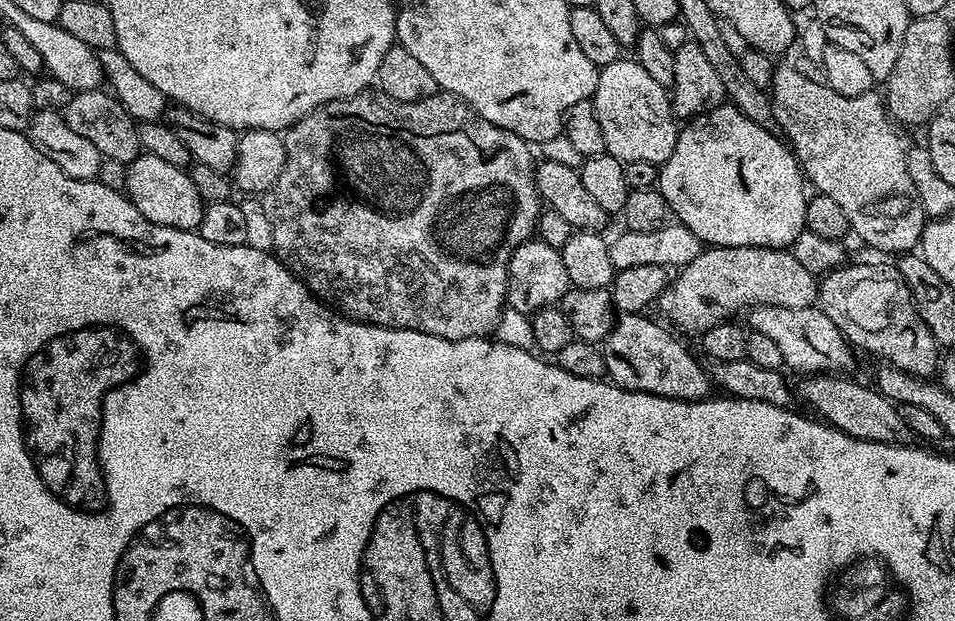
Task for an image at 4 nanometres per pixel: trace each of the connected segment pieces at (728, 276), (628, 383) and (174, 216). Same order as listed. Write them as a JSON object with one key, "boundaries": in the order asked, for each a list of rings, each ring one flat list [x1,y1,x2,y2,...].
{"boundaries":[[[708,246,694,258,694,262,683,265,677,272,680,273,671,277,668,287,660,295,658,308,668,315,667,323,677,324,681,333,702,334,715,324,731,321,735,312,743,313,761,304,810,308,818,300,817,277,812,276,787,248]],[[624,314,617,319,612,333,602,342,607,379,631,392,675,400,705,399,710,392,709,369,692,357,691,350,679,340,679,335,671,336,663,323,655,324,648,318,644,314]],[[141,151,127,165,126,195,142,218,158,226,170,226,187,232,199,229,206,205,198,194,198,186,194,186,191,175,185,169,162,162,146,151]]]}

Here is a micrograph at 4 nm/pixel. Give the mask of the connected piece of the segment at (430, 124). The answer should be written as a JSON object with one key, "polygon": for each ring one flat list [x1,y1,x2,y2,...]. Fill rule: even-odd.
{"polygon":[[365,90,341,100,323,104,283,133,286,146,286,166,278,174,278,182,263,197,267,218,270,220,273,246,271,251,281,264,312,291,317,300,328,305,339,315,362,324,377,324,383,328,418,330,447,340,488,338,496,331,496,320,488,320,488,312,499,313,508,295,508,263,512,252,520,244,533,239,536,223,540,221,542,201,536,187,533,149,510,130,502,130,482,118,469,104,437,90,430,98,418,102,398,102,379,90]]}

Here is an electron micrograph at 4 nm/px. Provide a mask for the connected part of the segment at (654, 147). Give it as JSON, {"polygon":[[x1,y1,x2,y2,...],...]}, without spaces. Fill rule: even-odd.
{"polygon":[[621,58,601,68,591,102,602,125,605,153,618,158,621,164,650,162,663,166,674,154,678,117,672,112,669,89,654,82,639,60]]}

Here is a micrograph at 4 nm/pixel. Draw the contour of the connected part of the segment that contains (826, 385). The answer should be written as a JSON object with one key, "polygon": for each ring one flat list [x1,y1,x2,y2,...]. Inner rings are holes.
{"polygon":[[813,373,810,375,807,375,800,384,800,392,798,388,798,394,801,396,818,412,816,413,823,421,826,421,827,423,831,424,832,427,838,428,842,430,844,433,850,434,851,437,856,437,859,440,864,441,876,441,876,442,882,442,883,444,912,444,915,441,915,435,912,433,910,428,904,424,904,420,900,418,900,414,898,412,899,407,895,405,891,400,888,400,884,395,882,395,879,392,879,389,876,389,875,387,872,387,871,385,866,386,860,382,856,382,852,379,850,379,850,376,844,375,844,374,837,374,837,373]]}

